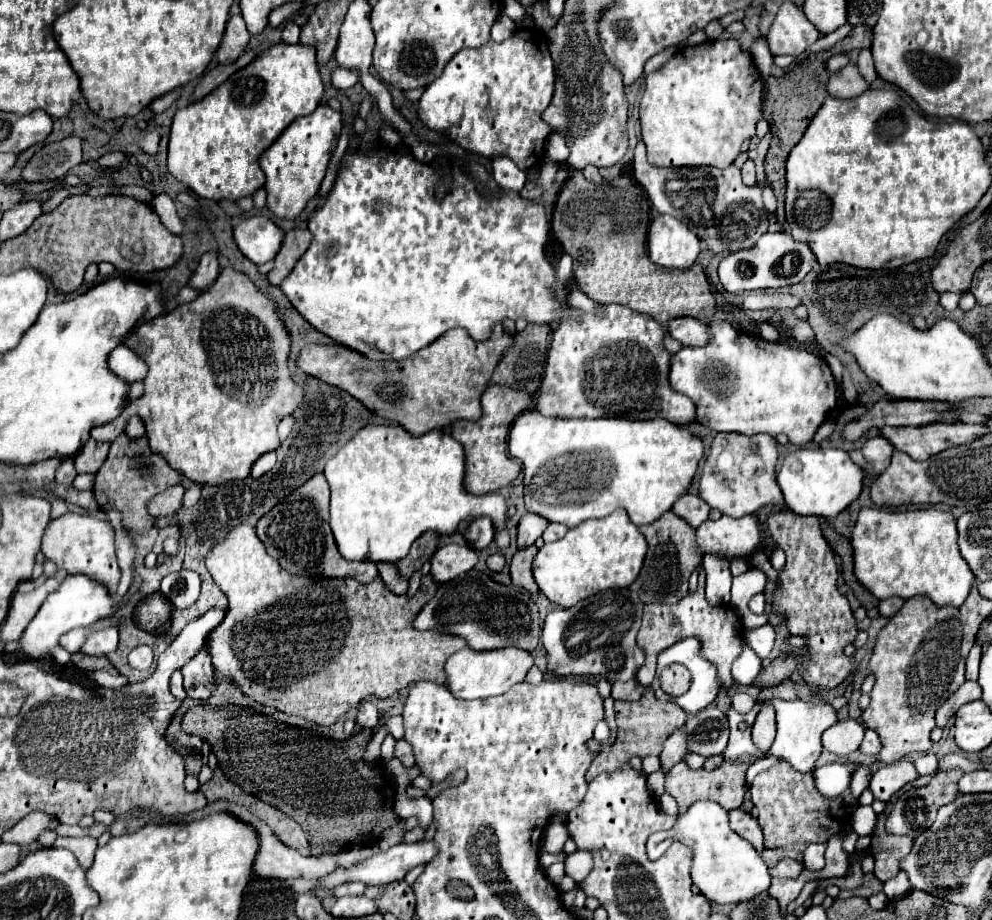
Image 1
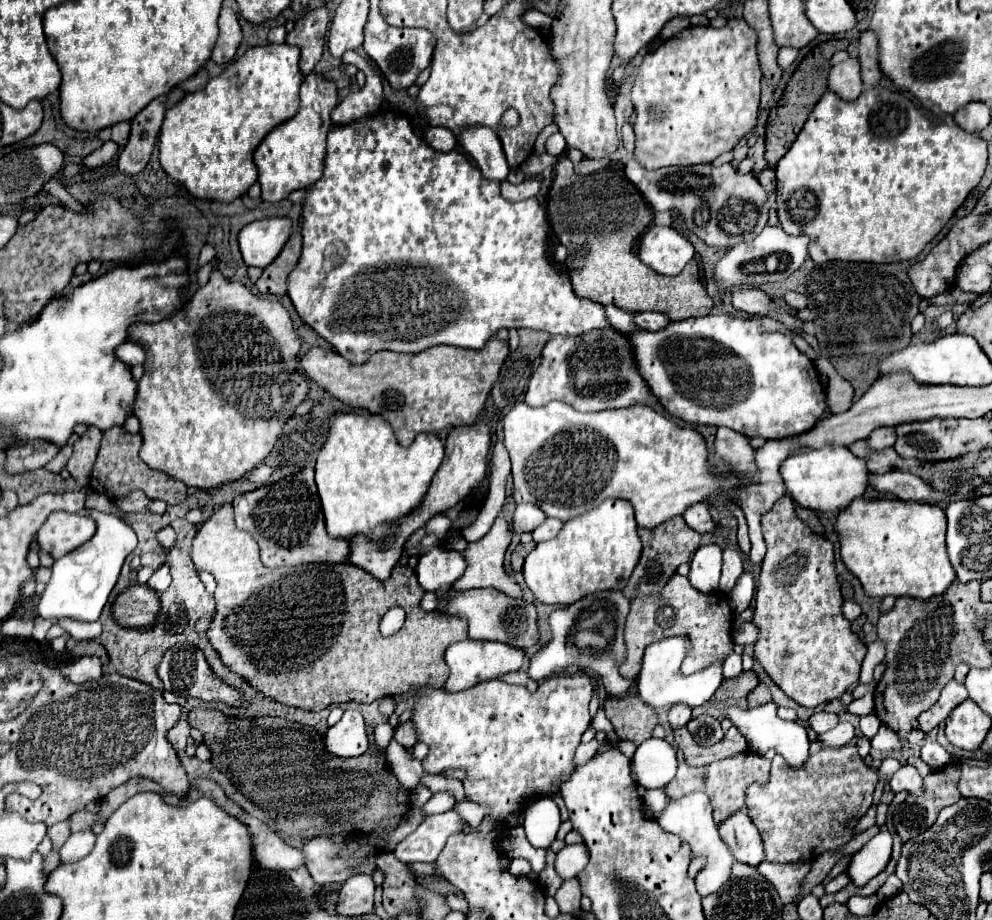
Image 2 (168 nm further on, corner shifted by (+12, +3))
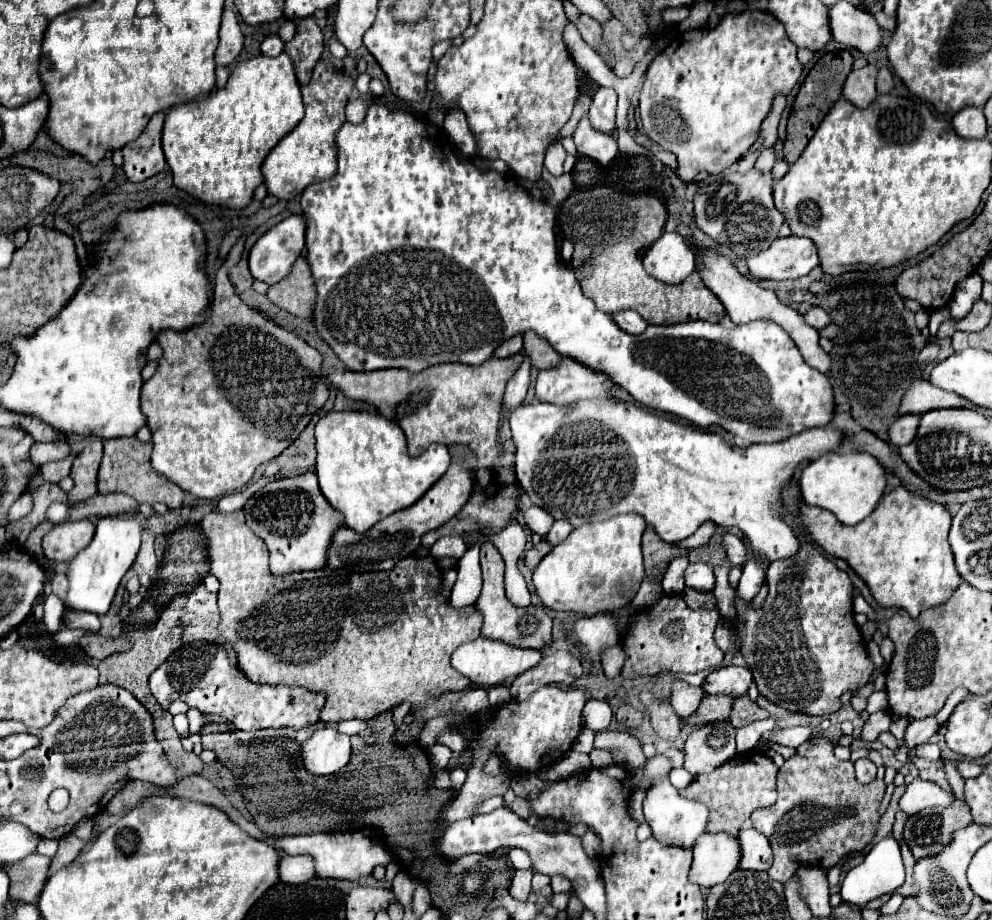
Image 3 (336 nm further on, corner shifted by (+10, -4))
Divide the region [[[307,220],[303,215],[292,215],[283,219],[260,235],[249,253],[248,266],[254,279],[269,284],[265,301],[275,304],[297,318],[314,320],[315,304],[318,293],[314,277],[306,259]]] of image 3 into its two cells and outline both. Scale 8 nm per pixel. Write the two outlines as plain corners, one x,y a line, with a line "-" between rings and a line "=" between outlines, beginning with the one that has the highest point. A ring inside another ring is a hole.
291,214
290,217
283,219
281,223
271,227
264,235
260,235
252,246
248,258
248,266
252,277
255,280
269,284
269,286
286,279
297,258
305,253
306,230
307,220
305,220
305,217
=
305,253
297,258
286,279
270,285
268,290
265,301
297,318
314,320
318,293

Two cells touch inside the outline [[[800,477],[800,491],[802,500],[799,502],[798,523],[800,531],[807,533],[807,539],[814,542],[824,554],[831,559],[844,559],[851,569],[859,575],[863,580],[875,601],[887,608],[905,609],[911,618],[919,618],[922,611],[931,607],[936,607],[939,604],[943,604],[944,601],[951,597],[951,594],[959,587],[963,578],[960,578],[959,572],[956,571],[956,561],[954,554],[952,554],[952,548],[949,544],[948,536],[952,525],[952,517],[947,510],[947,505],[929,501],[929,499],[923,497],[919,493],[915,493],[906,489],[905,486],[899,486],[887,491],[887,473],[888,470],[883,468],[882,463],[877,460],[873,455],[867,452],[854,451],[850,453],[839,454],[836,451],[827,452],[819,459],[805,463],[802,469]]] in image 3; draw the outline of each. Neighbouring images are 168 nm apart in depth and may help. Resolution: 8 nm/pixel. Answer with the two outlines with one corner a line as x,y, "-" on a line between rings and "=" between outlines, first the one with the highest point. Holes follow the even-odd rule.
830,451
817,460
805,463
802,470
799,481
802,501
806,505
831,512
843,525
854,526
862,523
877,508
887,492
888,470
867,452
839,454
=
899,486
887,491
862,523
843,525
831,512
799,502
798,523
800,531
807,533
807,539
814,542
831,559
844,559
851,569
863,580
875,601
887,608
905,609
911,618
919,618
922,611
943,604
959,587
963,578
956,571
956,561
948,536
952,517
947,505
929,501
919,493

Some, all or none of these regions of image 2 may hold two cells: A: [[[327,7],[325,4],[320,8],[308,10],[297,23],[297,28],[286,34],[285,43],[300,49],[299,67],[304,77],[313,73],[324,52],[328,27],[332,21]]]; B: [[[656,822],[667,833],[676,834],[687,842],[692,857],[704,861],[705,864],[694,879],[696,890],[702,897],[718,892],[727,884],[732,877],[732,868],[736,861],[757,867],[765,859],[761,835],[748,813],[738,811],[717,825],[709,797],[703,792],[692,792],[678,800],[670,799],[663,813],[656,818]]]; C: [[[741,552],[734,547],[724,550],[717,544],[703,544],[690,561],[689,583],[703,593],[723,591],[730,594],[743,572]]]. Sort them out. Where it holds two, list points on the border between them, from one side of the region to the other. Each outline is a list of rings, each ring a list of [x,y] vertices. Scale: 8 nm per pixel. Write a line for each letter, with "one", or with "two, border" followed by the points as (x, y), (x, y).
A: one
B: two, border (718, 825), (718, 834), (729, 846), (736, 860)
C: two, border (723, 550), (721, 555), (721, 575), (718, 585), (720, 590)

